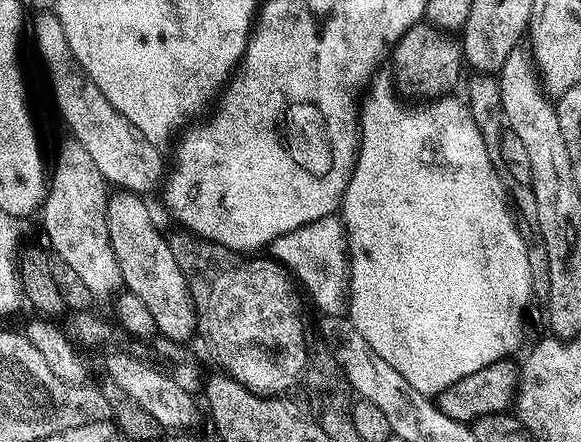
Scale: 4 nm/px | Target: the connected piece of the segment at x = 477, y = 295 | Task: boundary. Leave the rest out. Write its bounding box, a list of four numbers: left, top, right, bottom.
[339,81,529,395]

